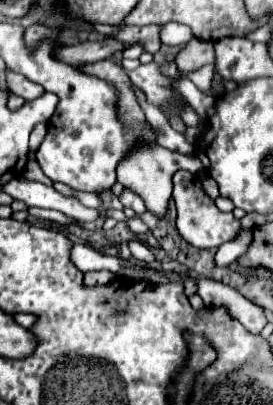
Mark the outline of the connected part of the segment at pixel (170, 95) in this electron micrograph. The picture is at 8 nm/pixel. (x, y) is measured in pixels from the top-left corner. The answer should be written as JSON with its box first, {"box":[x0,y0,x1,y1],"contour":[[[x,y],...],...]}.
{"box":[128,62,180,106],"contour":[[[150,62],[150,64],[142,64],[138,66],[136,70],[130,70],[128,72],[128,78],[132,84],[140,86],[144,92],[146,92],[146,98],[150,104],[154,106],[162,106],[166,102],[172,102],[174,98],[180,98],[172,88],[170,84],[174,80],[166,78],[160,74],[160,66],[156,62]]]}

